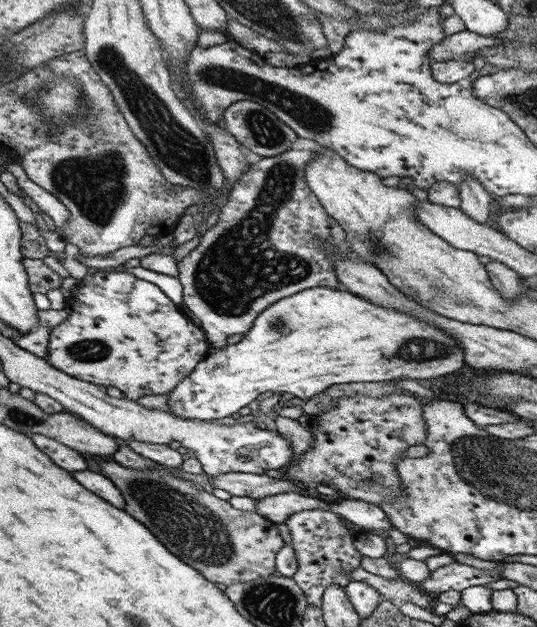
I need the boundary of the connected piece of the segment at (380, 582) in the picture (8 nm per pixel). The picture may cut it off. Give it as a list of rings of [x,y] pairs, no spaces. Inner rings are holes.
[[[361,566],[348,571],[348,580],[352,582],[366,582],[372,588],[376,588],[383,598],[398,606],[410,601],[419,607],[433,608],[436,601],[436,598],[424,594],[415,583],[404,578],[388,580],[388,578],[382,578],[366,571]]]

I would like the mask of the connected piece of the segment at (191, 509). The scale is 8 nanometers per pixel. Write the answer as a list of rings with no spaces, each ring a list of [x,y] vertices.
[[[110,456],[101,459],[99,465],[104,476],[122,491],[126,512],[148,526],[148,530],[152,530],[152,534],[172,550],[172,554],[196,568],[210,582],[232,586],[278,574],[275,558],[285,543],[277,525],[256,511],[236,509],[192,480],[178,478],[176,471],[182,471],[182,466],[168,468],[156,464],[150,470],[134,470],[122,466]]]

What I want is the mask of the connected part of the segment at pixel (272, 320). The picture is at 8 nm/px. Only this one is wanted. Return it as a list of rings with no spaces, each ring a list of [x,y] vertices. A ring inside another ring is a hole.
[[[313,287],[282,298],[264,309],[240,343],[221,348],[210,346],[205,358],[192,369],[189,377],[184,377],[167,394],[167,408],[177,417],[208,422],[236,414],[264,392],[290,392],[301,401],[326,391],[334,384],[384,382],[400,377],[418,380],[458,373],[464,362],[462,348],[432,324],[426,326],[426,322],[422,324],[406,314],[374,306],[344,288]]]

